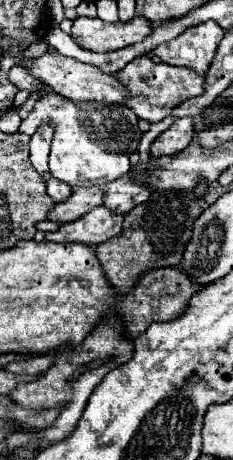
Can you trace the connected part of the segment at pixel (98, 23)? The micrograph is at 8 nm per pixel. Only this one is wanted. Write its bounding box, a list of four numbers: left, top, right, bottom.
[70,16,154,52]

